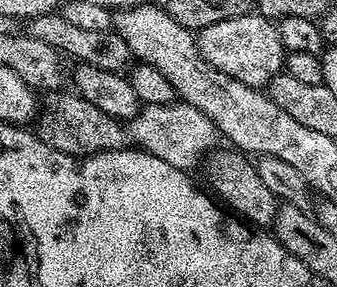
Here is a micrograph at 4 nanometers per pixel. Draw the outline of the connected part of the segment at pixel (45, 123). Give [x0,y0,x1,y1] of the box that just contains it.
[36,89,128,155]

